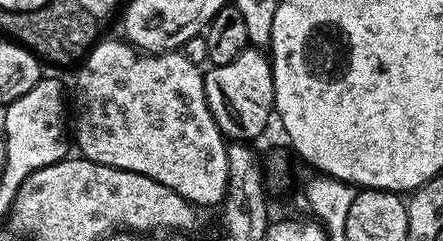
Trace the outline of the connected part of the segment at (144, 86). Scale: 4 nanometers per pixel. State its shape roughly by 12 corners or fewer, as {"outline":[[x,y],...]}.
{"outline":[[92,45],[79,155],[201,209],[228,144],[183,51]]}

